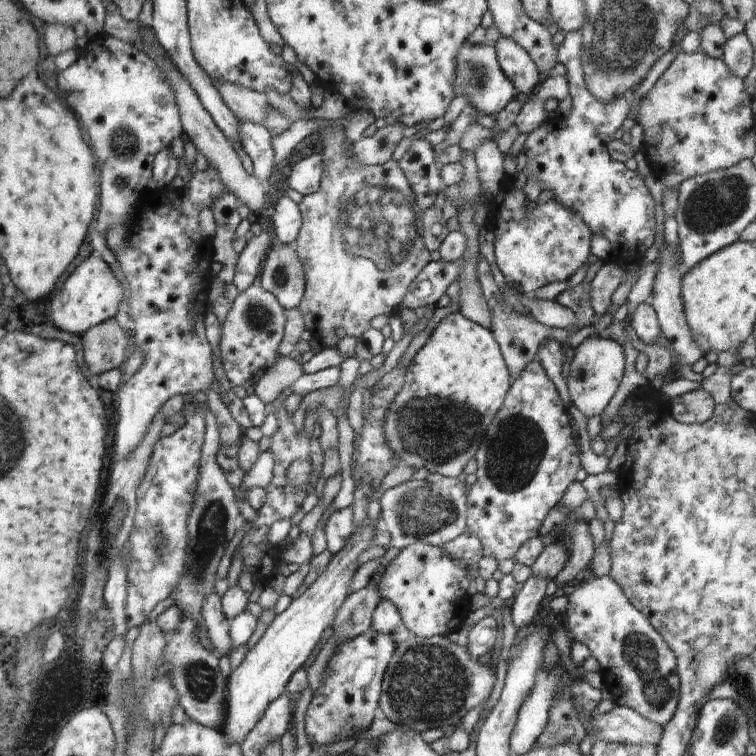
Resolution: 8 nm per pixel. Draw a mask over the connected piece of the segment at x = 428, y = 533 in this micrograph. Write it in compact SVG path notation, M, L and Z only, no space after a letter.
M429 473L426 479L403 482L378 498L381 519L390 533L390 547L404 550L416 541L443 547L467 529L468 485L456 477Z

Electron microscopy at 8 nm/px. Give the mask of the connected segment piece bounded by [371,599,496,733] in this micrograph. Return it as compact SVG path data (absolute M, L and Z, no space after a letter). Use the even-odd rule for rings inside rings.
M380 599L378 606L376 606L375 611L373 612L373 617L371 620L372 629L378 631L379 633L387 634L391 636L391 639L395 641L395 651L389 660L386 672L383 676L383 683L381 686L381 695L379 698L379 707L384 712L384 716L388 718L388 720L394 722L394 724L398 724L398 726L402 726L404 729L408 728L413 730L414 732L421 733L422 731L427 731L430 729L443 729L447 726L457 726L461 724L462 718L464 715L472 708L476 708L478 704L481 704L485 699L488 698L491 690L493 689L495 683L495 670L494 665L491 665L490 662L474 660L467 651L467 646L460 647L455 643L448 639L448 635L434 635L428 639L423 639L422 637L416 636L412 634L402 622L399 610L396 608L395 604L392 604L389 600Z

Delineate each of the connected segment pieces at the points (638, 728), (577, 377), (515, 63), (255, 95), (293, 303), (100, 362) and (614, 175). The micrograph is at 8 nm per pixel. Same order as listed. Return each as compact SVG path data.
M616 705L610 712L598 714L589 722L594 743L643 744L657 746L663 727L644 718L630 707Z
M606 334L584 339L573 349L573 352L570 372L565 378L571 402L587 419L596 416L596 414L600 416L618 390L618 385L624 374L625 360L622 345Z
M501 37L494 48L502 72L512 81L515 92L530 96L540 85L539 70L530 55L508 37Z
M220 81L214 84L220 93L224 104L237 116L256 124L264 120L265 112L270 108L265 93L237 86L228 81Z
M274 242L265 254L262 288L273 294L284 310L299 308L306 288L303 264L293 245Z
M116 319L105 320L92 327L82 339L82 354L92 374L102 374L112 369L121 368L124 350L128 346L126 332Z
M572 31L569 33L566 33L563 42L561 45L557 48L557 55L556 60L558 63L563 64L564 68L566 68L566 73L564 78L567 80L567 85L569 86L569 94L572 97L572 107L571 107L571 113L569 116L565 118L556 118L553 121L542 121L540 123L540 126L538 128L535 128L532 132L527 134L527 138L522 146L521 151L525 152L526 154L526 166L527 168L527 176L528 179L533 177L538 180L538 184L540 184L541 188L543 190L550 190L552 194L554 194L553 199L558 201L561 205L564 205L566 208L569 208L574 213L578 213L584 221L584 224L588 225L588 228L593 232L593 234L601 234L610 242L610 248L611 248L611 254L614 256L614 260L616 262L620 262L620 250L628 250L632 256L638 256L638 258L642 258L644 256L646 250L654 244L654 241L656 240L655 236L655 228L656 228L656 216L654 215L654 210L656 208L654 207L654 199L652 198L652 195L650 194L650 191L647 189L646 185L644 184L644 181L640 176L638 176L638 171L631 171L624 163L614 161L610 157L610 154L608 153L608 142L614 138L614 133L616 130L622 126L622 122L626 120L627 117L630 116L630 108L628 108L628 102L627 96L620 97L616 99L615 101L609 101L608 103L605 103L604 101L598 100L592 92L590 92L587 89L585 80L584 80L584 73L581 69L581 48L583 47L581 44L582 35L580 31Z

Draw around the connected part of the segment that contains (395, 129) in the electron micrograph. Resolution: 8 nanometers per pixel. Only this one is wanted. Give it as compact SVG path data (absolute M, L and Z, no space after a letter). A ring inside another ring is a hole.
M404 124L385 125L373 136L360 138L352 146L355 160L360 165L383 165L392 158L403 129Z

